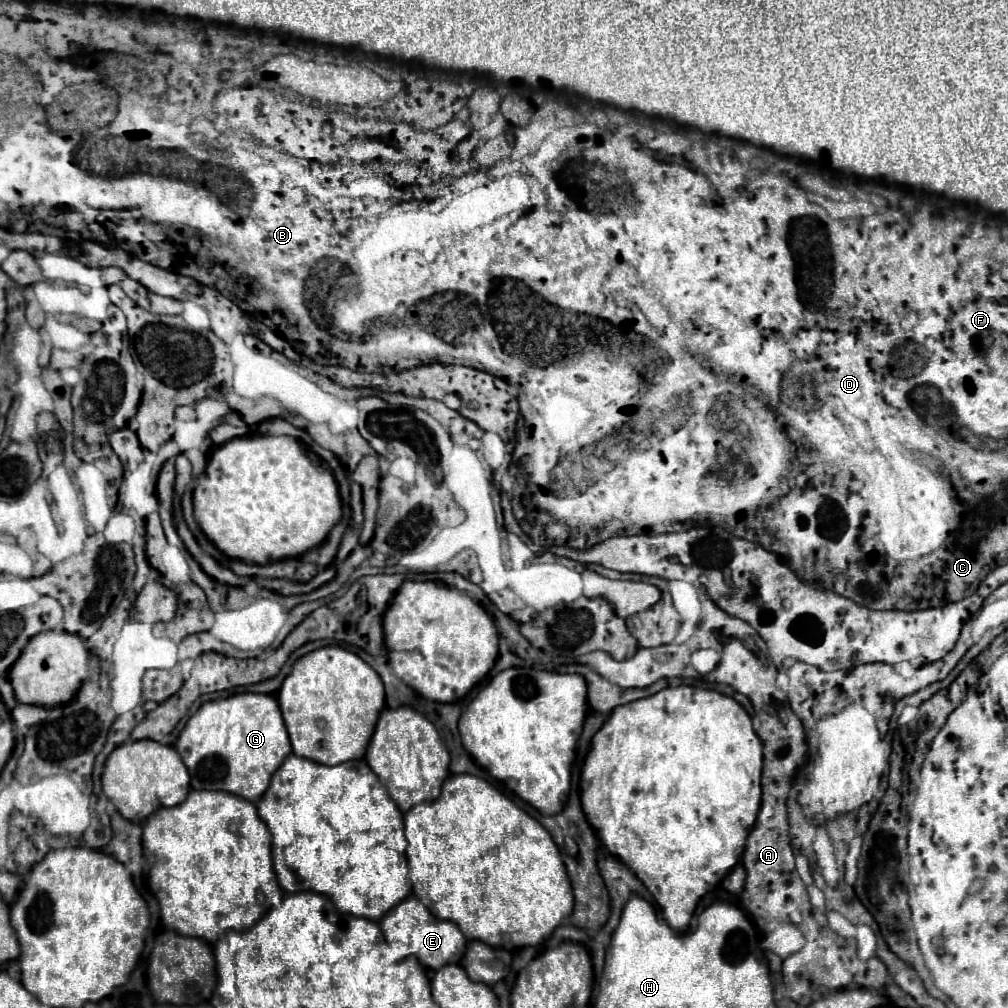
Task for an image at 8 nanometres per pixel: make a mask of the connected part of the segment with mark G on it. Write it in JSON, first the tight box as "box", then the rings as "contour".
{"box":[176,692,292,802],"contour":[[[246,692],[204,702],[180,732],[176,750],[190,772],[194,790],[224,790],[256,802],[292,746],[276,698]]]}

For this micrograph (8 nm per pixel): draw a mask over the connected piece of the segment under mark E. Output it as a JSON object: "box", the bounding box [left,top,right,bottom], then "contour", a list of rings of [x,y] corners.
{"box":[380,896,466,970],"contour":[[[408,896],[396,908],[392,908],[380,920],[380,928],[384,930],[388,942],[404,942],[410,948],[410,954],[414,954],[422,966],[432,970],[438,970],[444,964],[460,964],[466,952],[466,938],[460,928],[456,928],[452,922],[436,920],[436,916],[432,916],[428,908],[424,908],[424,904],[420,904],[420,900],[414,896]]]}

